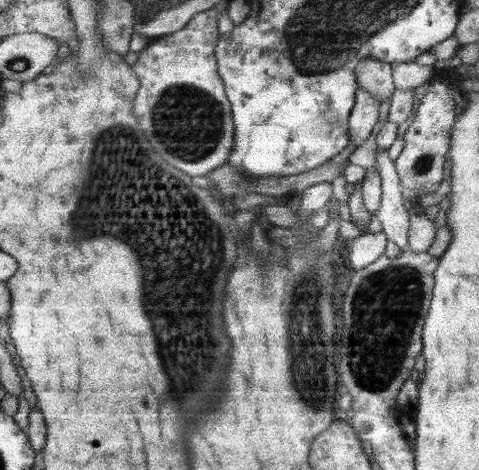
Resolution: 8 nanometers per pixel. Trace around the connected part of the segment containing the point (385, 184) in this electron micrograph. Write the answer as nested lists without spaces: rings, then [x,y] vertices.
[[[377,148],[378,172],[381,178],[381,204],[376,216],[382,224],[382,232],[387,240],[397,244],[402,251],[408,251],[410,232],[408,206],[403,202],[402,184],[396,170],[396,164],[386,151]]]

